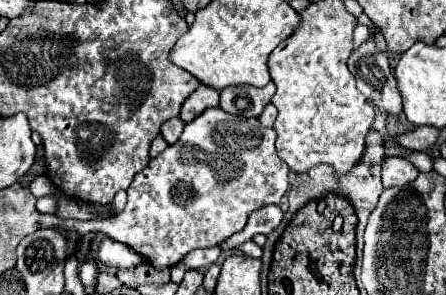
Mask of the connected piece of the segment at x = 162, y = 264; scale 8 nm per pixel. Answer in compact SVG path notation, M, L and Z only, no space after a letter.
M208 108L198 118L184 126L182 136L176 144L168 146L156 158L140 170L128 188L128 202L124 210L112 220L62 220L60 232L70 228L80 234L90 230L104 232L112 240L130 246L134 252L144 256L156 270L178 264L190 250L220 246L232 234L244 230L248 216L268 204L278 204L288 190L288 166L282 162L274 148L274 128L264 128L258 118L242 118L240 114L228 114L222 108Z

